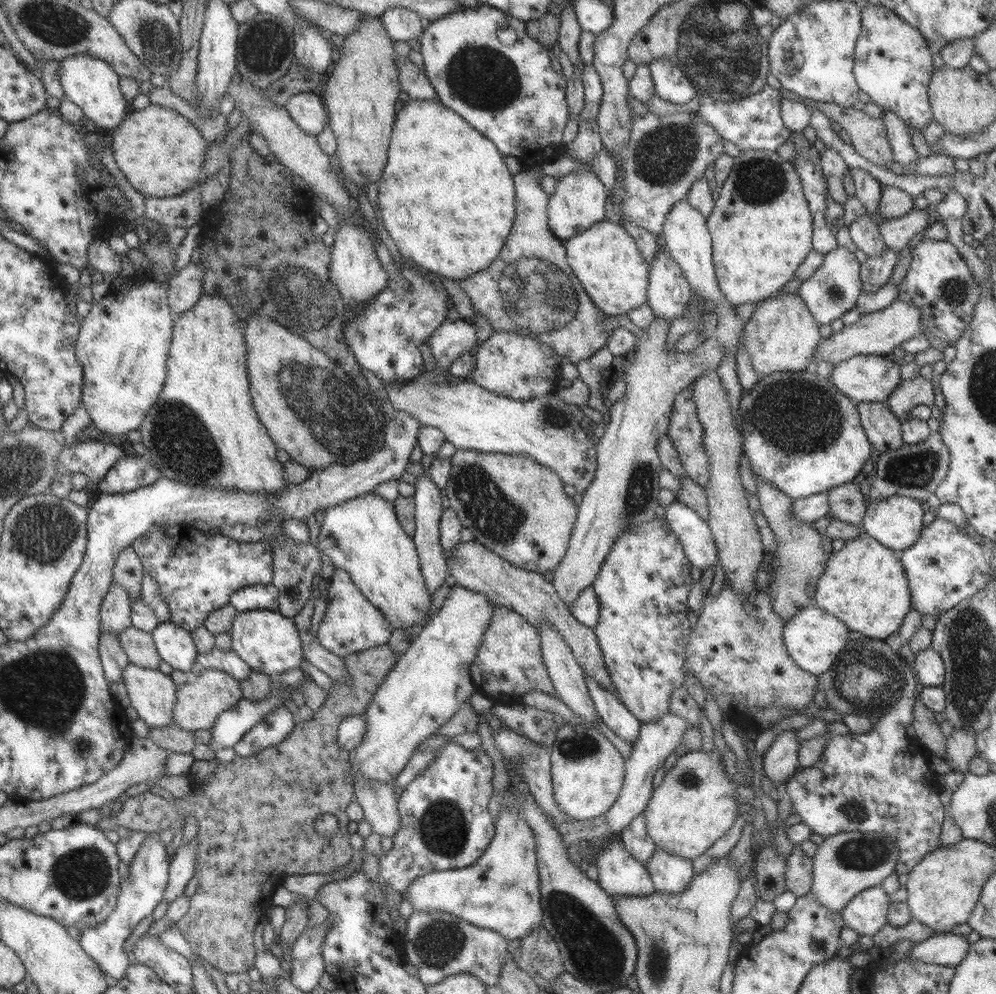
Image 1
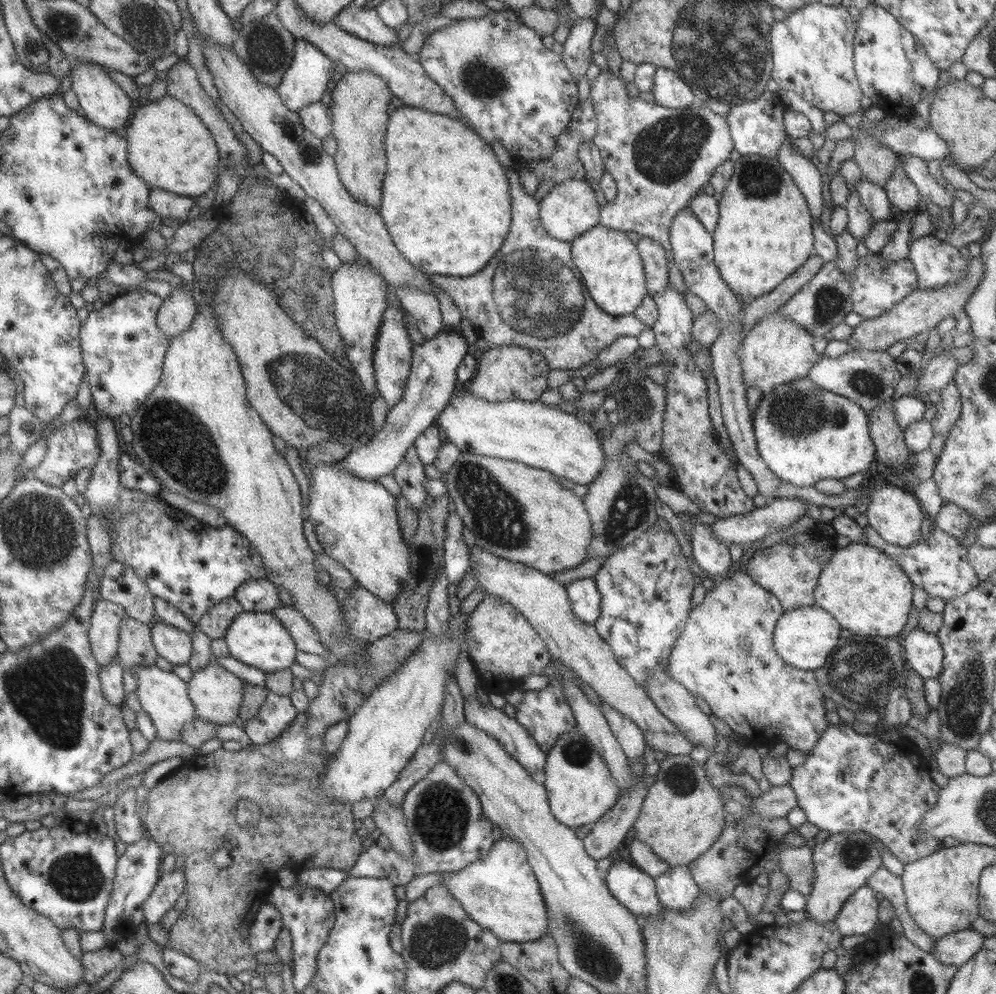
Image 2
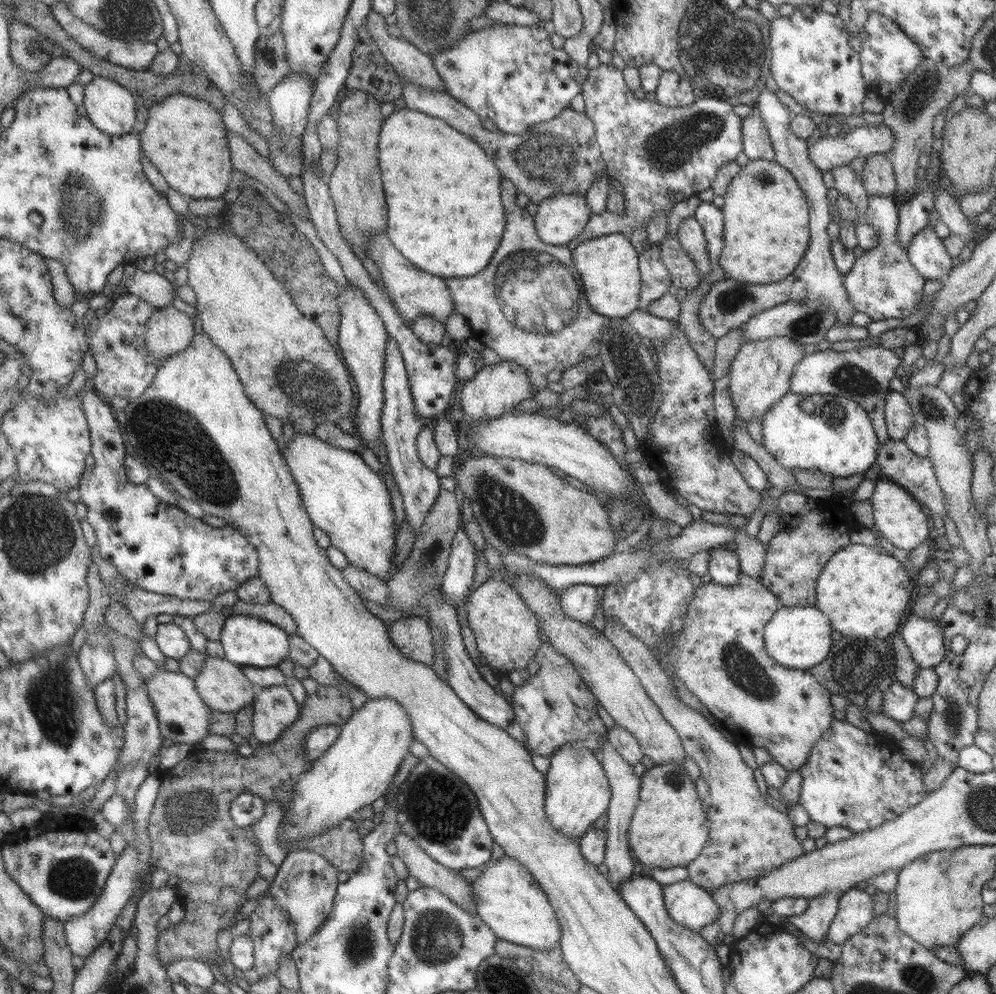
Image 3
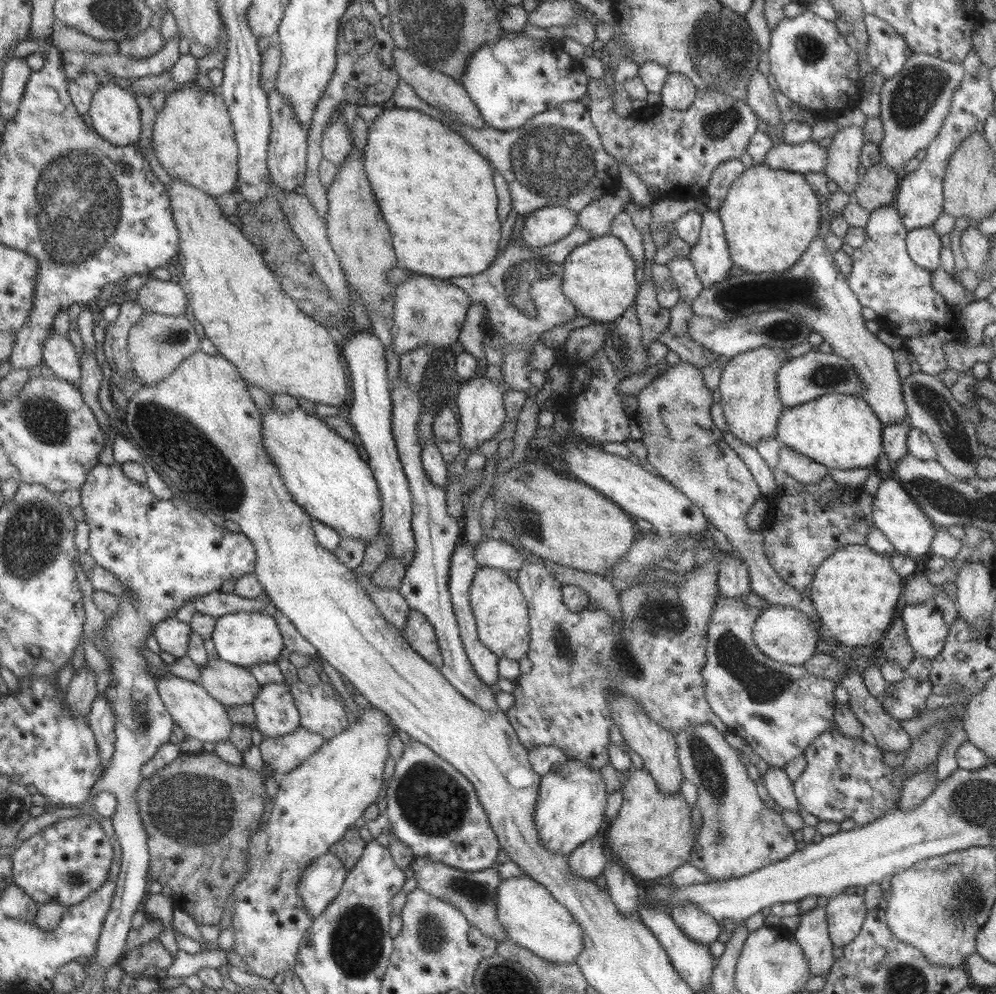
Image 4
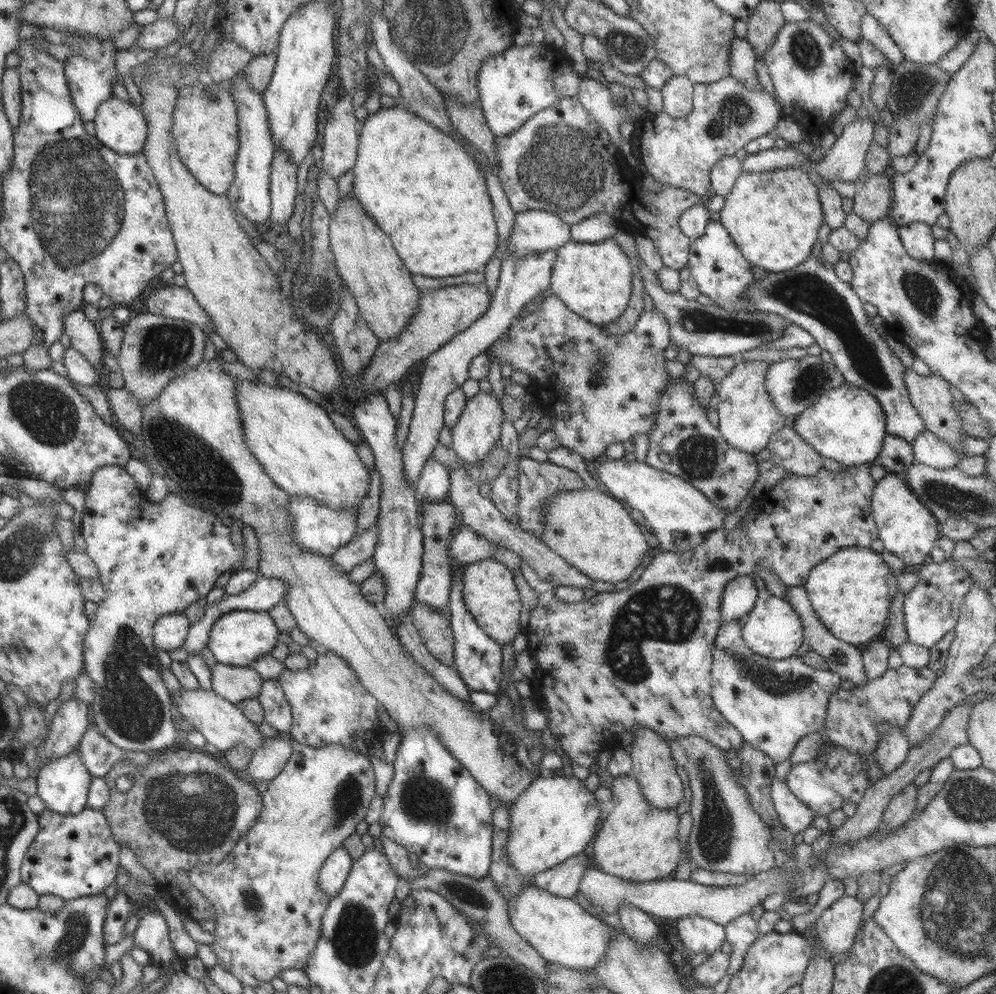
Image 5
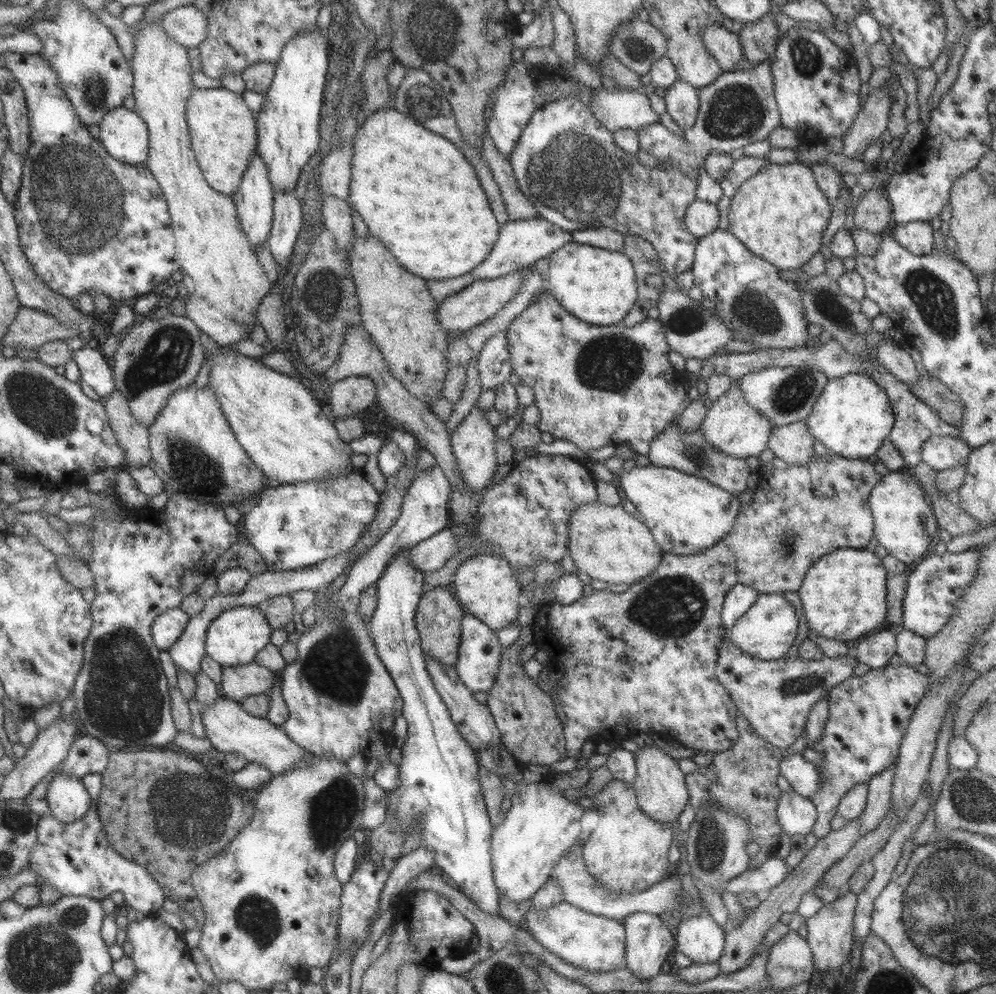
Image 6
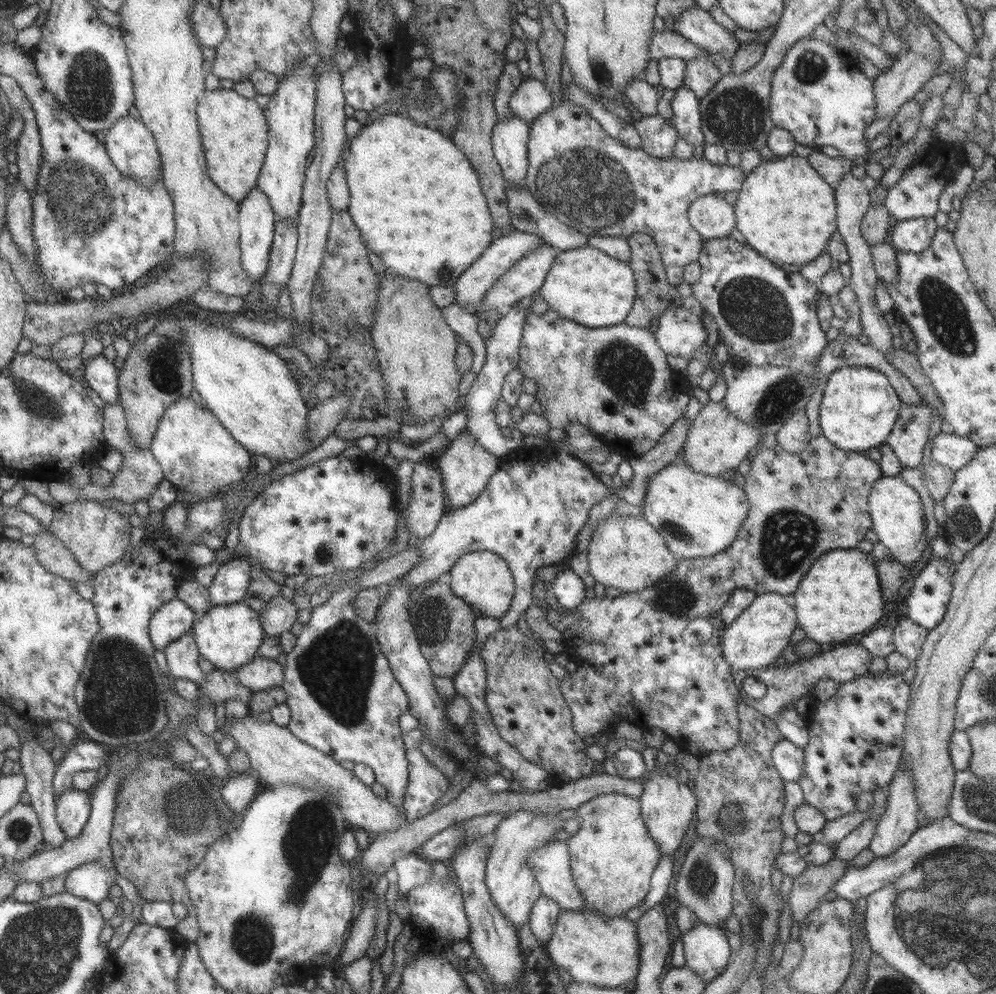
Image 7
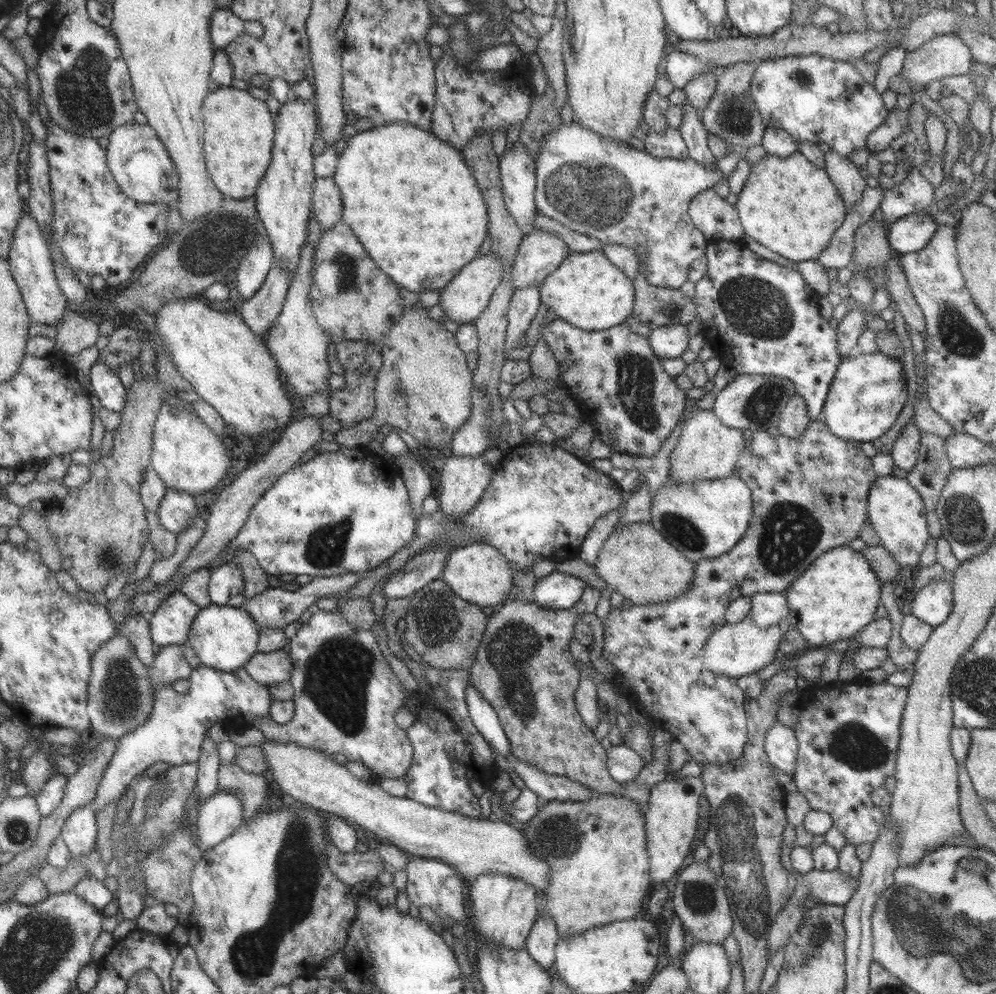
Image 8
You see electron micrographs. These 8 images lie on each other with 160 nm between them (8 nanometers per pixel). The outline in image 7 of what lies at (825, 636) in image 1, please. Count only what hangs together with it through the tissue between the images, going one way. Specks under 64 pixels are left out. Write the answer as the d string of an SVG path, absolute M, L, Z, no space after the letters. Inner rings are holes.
M773 592L756 595L749 606L720 631L721 656L733 670L766 668L781 657L796 625L796 612L788 597Z

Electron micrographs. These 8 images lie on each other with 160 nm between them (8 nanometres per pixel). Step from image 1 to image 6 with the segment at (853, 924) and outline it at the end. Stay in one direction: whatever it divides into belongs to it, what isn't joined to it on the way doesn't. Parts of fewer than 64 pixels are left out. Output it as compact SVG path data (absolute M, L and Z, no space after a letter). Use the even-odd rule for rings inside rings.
M849 891L845 896L838 897L831 903L822 903L817 914L806 919L804 923L807 928L805 942L812 953L814 970L818 970L819 974L822 970L839 969L842 962L849 958L853 945L853 911L855 911L855 906L856 893Z

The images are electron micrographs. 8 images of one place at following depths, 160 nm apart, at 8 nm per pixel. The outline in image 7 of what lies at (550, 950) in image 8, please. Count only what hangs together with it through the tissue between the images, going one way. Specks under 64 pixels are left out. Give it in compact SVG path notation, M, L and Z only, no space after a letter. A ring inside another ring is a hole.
M539 896L533 906L531 906L531 914L529 914L529 927L531 934L535 936L535 940L539 942L541 948L547 946L549 942L549 936L553 932L553 924L555 924L555 918L559 916L561 910L559 906L545 898L545 896Z

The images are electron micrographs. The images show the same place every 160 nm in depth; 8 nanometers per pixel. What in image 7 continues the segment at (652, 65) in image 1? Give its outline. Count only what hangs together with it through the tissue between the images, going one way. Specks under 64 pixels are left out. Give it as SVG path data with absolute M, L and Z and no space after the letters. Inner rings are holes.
M687 87L676 88L668 95L672 108L671 123L677 134L691 146L705 146L699 110L700 101Z

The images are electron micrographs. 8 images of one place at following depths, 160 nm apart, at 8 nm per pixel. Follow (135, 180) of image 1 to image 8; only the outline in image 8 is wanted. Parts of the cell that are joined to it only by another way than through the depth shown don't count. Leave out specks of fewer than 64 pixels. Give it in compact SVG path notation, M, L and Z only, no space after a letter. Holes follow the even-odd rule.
M218 86L215 91L209 91L205 95L200 113L204 128L205 166L215 189L224 198L241 200L254 197L257 183L269 164L274 139L274 119L266 104L251 96L246 90Z

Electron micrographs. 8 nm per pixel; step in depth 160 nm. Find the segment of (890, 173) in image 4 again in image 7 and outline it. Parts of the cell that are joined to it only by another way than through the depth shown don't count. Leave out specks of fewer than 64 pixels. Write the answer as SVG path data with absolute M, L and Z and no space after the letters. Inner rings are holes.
M871 203L860 224L862 237L869 245L887 241L895 222L884 205Z

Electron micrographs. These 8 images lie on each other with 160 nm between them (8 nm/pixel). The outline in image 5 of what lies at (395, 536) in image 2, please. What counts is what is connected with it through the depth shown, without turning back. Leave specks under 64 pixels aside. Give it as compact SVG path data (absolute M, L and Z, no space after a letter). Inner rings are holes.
M235 378L235 380L238 382L237 389L235 389L235 398L237 398L237 406L239 406L239 416L241 416L241 430L243 430L243 442L245 442L245 445L249 447L249 452L253 454L253 458L261 464L261 468L263 468L263 472L269 476L269 478L272 479L272 481L275 483L275 486L277 488L280 488L283 490L283 492L286 492L290 497L291 496L312 496L314 500L317 500L318 502L321 502L323 506L326 506L327 508L332 508L333 510L354 510L354 508L358 508L358 506L361 504L361 501L367 496L369 487L370 487L370 479L369 479L369 472L367 468L363 465L363 462L360 462L359 458L357 457L357 454L355 453L355 449L357 446L355 446L353 443L351 443L349 440L345 439L334 427L331 423L331 420L329 419L329 413L328 410L323 410L323 407L317 406L313 404L313 402L307 400L304 398L303 395L301 395L299 392L290 392L289 390L284 389L283 387L277 385L277 388L275 387L269 387L265 383L258 383L257 380L255 383L249 382L249 381L239 381Z

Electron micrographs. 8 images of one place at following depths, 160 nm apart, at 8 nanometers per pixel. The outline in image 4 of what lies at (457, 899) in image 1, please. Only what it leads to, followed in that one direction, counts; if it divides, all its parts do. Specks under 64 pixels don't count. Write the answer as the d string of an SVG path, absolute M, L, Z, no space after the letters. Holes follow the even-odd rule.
M517 875L503 879L497 886L495 919L505 930L507 939L529 950L535 957L549 962L573 963L583 950L581 930L571 919L571 913L559 905L551 893L527 875Z

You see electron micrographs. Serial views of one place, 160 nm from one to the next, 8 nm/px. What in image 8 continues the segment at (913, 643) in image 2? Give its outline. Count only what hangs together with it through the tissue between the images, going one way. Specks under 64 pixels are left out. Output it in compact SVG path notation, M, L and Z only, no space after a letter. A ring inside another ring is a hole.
M931 579L914 593L910 613L929 626L939 626L953 606L950 582L945 579Z

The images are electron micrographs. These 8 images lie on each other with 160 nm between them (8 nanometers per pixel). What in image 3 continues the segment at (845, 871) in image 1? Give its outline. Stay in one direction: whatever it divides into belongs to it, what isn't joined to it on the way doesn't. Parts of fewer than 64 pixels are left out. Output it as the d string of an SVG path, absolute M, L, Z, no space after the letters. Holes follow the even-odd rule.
M839 892L819 894L817 898L809 898L807 908L798 916L787 917L785 921L811 941L820 942L826 938L829 924L837 913Z

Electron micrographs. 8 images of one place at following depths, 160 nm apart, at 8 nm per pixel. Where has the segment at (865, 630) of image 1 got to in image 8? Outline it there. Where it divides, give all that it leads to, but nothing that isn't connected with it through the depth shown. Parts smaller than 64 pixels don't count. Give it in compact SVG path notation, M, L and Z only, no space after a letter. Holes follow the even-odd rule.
M848 546L829 549L809 564L809 568L783 592L789 607L789 627L819 648L854 636L873 620L875 608L881 605L880 585L861 552Z

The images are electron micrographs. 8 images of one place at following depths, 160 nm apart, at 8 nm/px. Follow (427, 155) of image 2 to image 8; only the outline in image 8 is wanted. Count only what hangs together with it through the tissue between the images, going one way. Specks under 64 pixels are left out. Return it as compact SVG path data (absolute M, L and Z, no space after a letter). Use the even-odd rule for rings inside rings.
M393 121L388 125L372 126L365 131L356 132L355 135L347 139L345 148L338 155L338 163L332 177L334 178L337 190L339 190L339 194L341 194L343 207L341 220L351 228L362 244L362 247L367 250L367 254L377 264L377 268L381 268L381 272L385 272L401 288L405 288L405 290L413 293L420 294L424 291L445 287L461 270L462 266L465 266L477 256L479 246L483 244L483 238L488 234L488 216L484 200L476 186L475 177L472 175L471 169L466 165L460 151L449 143L439 140L431 131L417 128L411 123Z

